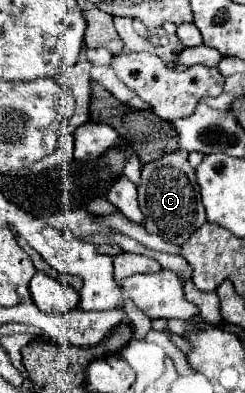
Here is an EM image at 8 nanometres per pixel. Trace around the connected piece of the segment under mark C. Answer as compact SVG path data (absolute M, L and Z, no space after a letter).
M175 150L155 162L145 164L139 182L139 202L145 214L145 228L171 244L185 244L189 236L207 222L195 170L187 162L187 154L189 152L185 150Z

